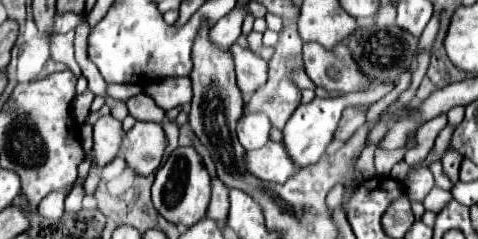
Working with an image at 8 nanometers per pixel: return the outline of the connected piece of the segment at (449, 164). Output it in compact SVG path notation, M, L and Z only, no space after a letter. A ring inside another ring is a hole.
M448 152L442 156L442 166L444 166L444 174L450 178L452 184L458 182L458 170L460 170L460 162L462 162L462 156L456 152Z

